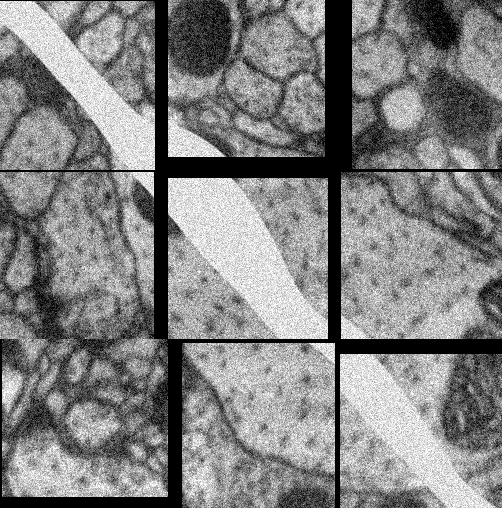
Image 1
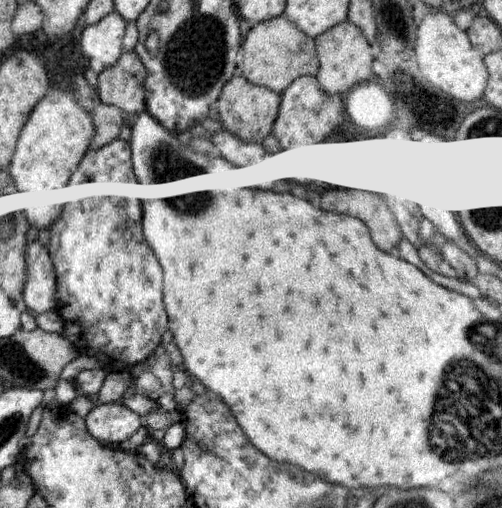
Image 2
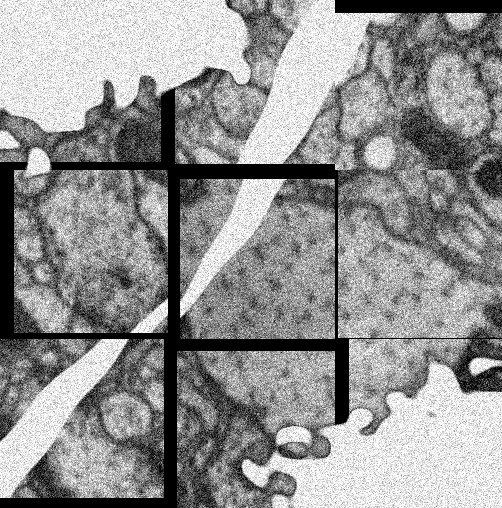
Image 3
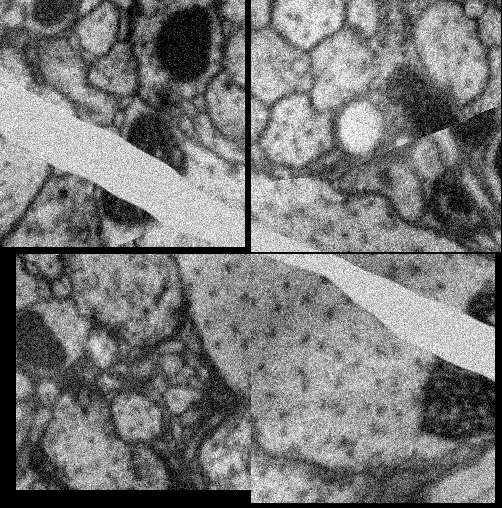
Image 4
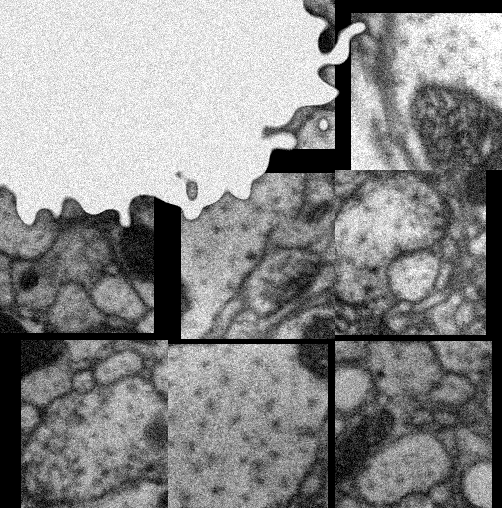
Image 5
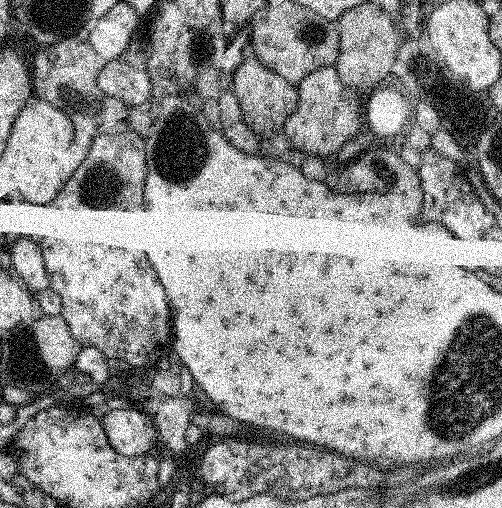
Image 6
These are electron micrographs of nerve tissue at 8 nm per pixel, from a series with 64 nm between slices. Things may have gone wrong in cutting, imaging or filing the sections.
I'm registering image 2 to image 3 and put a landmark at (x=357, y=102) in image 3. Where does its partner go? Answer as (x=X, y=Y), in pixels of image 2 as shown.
(x=339, y=54)

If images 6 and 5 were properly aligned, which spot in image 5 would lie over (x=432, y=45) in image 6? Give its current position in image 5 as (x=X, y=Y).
(x=402, y=437)

